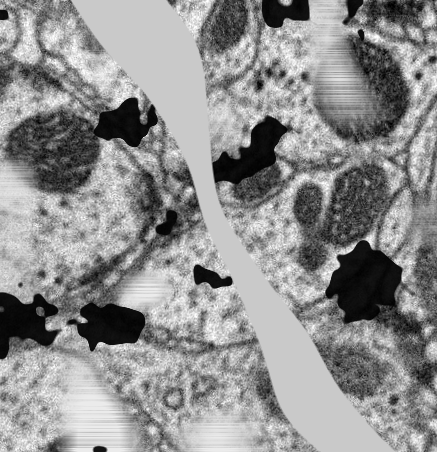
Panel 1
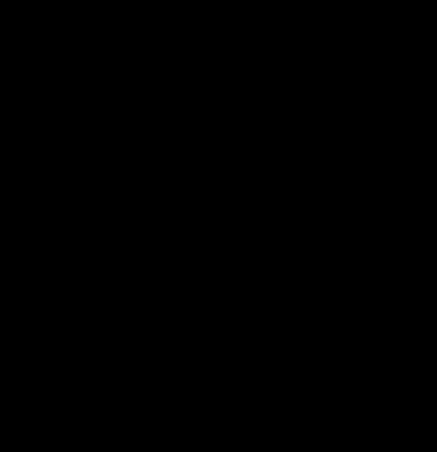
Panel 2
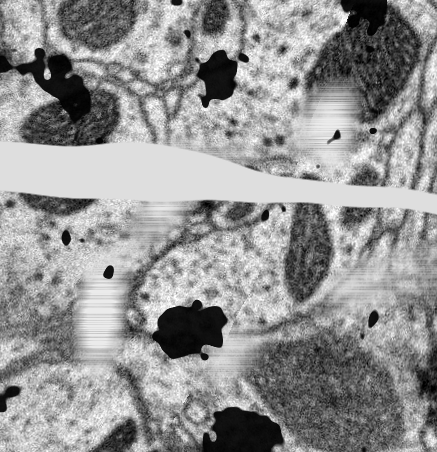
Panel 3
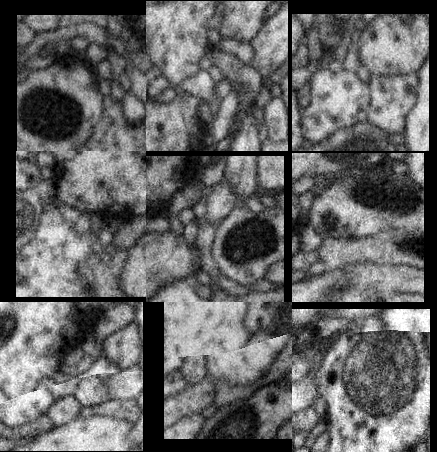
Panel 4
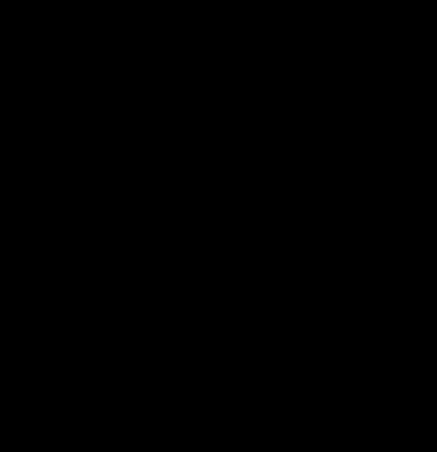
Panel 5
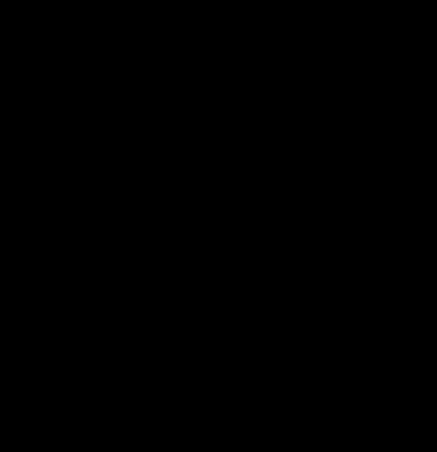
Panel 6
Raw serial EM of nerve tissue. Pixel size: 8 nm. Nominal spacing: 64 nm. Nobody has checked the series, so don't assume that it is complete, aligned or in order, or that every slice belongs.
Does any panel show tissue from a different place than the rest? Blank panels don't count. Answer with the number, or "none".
4

